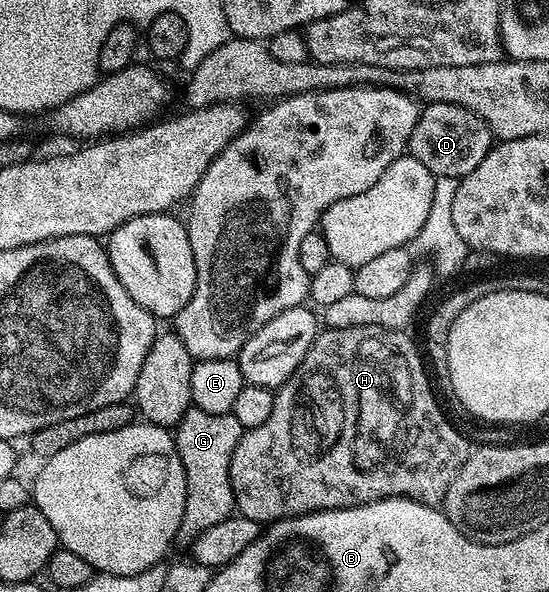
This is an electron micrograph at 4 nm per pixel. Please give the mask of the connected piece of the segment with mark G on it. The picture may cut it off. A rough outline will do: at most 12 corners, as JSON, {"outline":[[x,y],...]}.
{"outline":[[193,405],[173,437],[186,478],[180,532],[235,514],[234,414]]}

